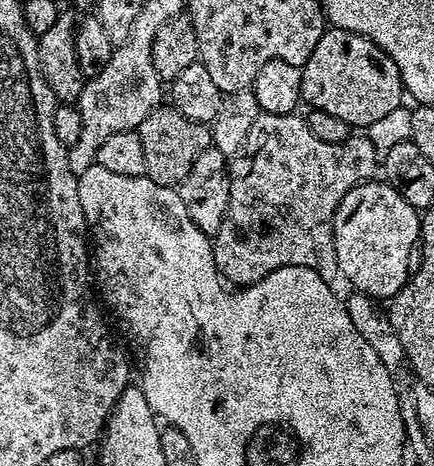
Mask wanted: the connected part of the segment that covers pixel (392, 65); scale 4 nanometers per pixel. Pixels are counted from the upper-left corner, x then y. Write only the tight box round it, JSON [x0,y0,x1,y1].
[301,27,404,129]

